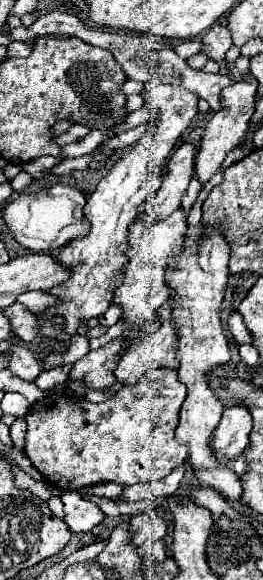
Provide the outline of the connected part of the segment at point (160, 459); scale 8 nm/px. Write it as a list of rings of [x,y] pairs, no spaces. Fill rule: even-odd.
[[[157,368],[145,372],[133,388],[117,390],[105,404],[93,404],[87,398],[67,396],[63,392],[49,392],[43,400],[35,402],[25,416],[27,436],[25,436],[25,456],[31,464],[49,480],[51,486],[57,484],[61,490],[81,490],[101,482],[119,482],[125,486],[137,482],[157,482],[163,480],[175,466],[185,462],[185,446],[175,440],[175,428],[179,424],[179,410],[185,402],[187,390],[179,382],[177,370]]]

